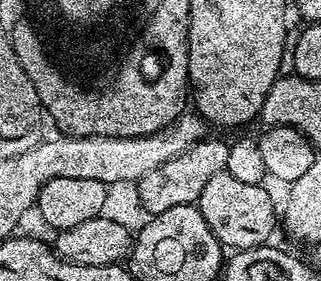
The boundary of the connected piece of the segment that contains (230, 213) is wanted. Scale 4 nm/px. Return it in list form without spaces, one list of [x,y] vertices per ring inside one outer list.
[[[226,170],[214,174],[214,178],[206,182],[198,207],[202,218],[206,218],[206,226],[214,230],[225,249],[257,248],[273,239],[272,231],[278,228],[278,208],[272,205],[272,196],[266,189],[264,184],[241,182]]]

